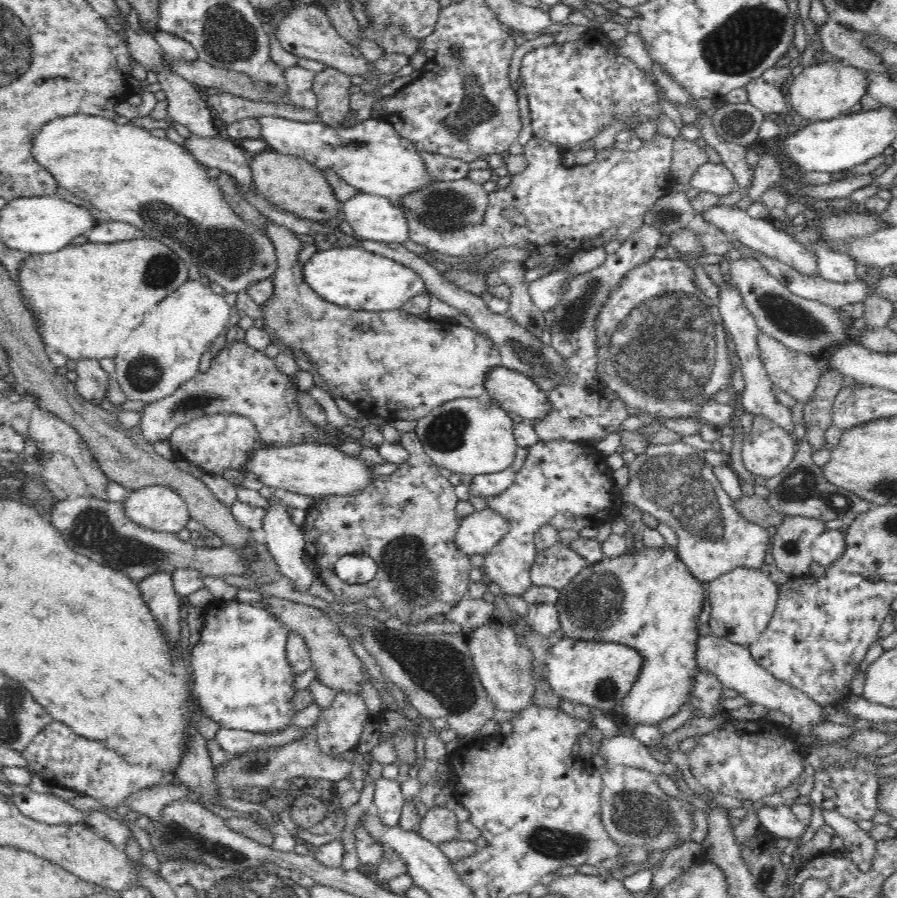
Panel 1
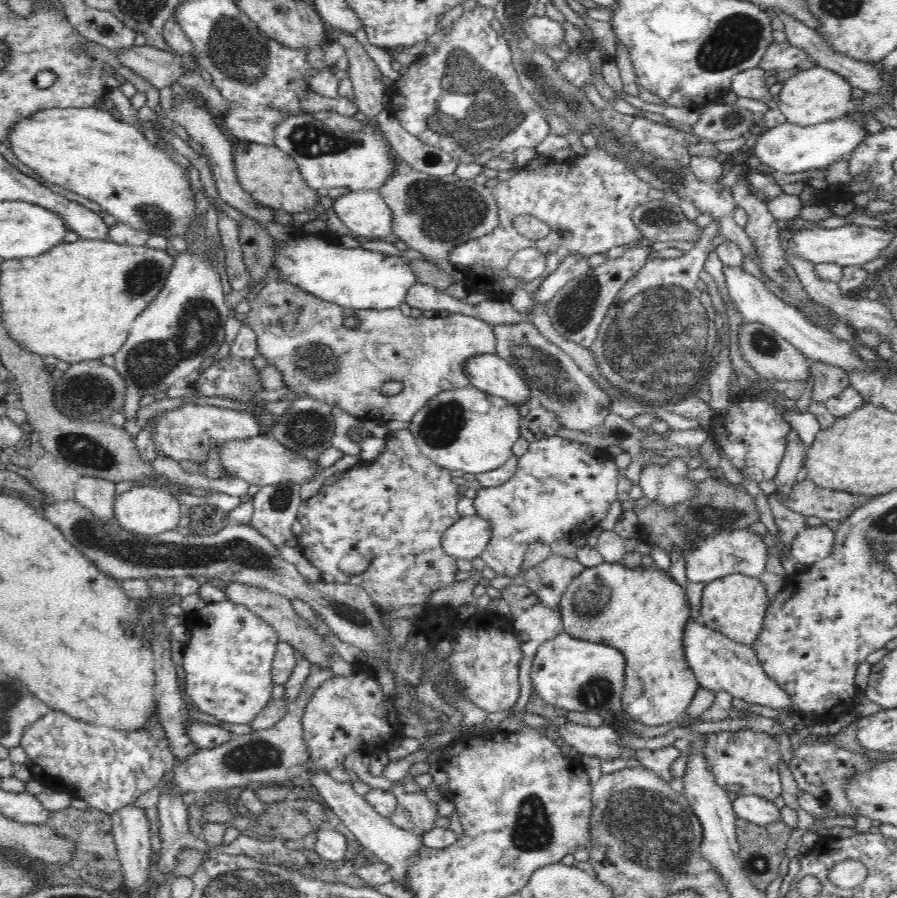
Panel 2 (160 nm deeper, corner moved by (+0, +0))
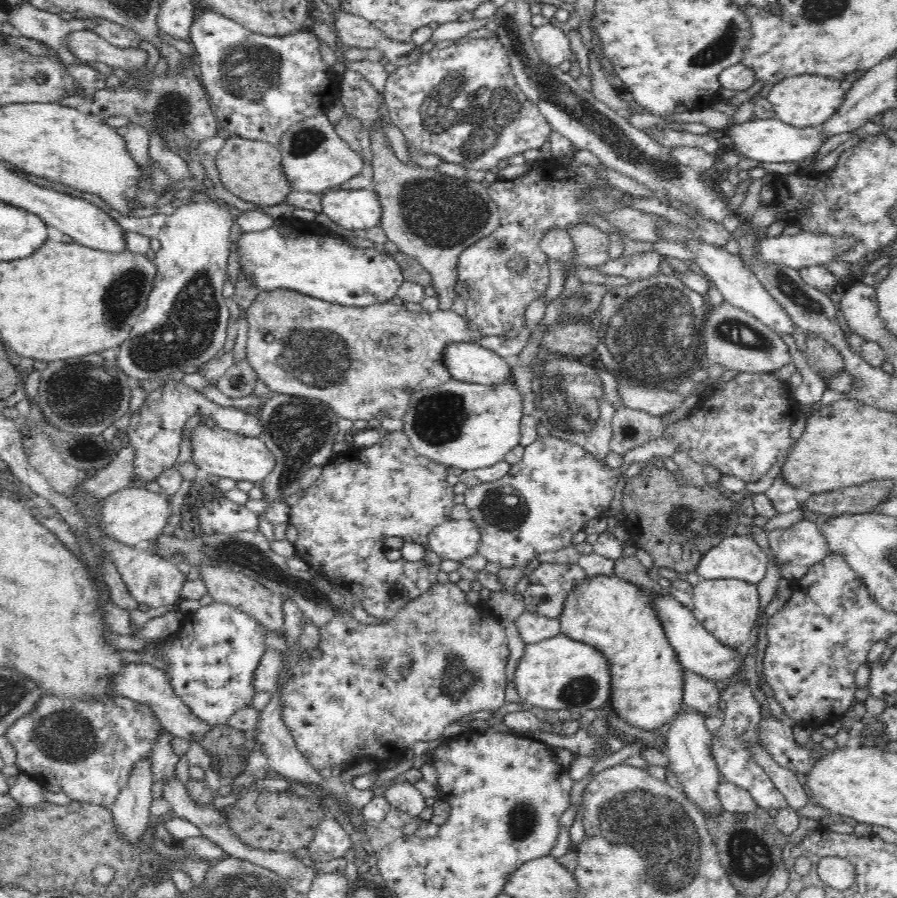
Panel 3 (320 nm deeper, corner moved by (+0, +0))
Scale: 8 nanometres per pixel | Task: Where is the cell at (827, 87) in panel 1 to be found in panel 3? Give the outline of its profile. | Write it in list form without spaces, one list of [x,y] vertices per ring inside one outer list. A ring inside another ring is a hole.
[[[814,74],[791,76],[775,83],[767,95],[777,119],[796,128],[819,126],[840,108],[847,92],[840,85],[840,78],[826,78]]]

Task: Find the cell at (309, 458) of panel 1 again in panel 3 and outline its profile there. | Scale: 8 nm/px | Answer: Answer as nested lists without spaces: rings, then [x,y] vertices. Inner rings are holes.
[[[204,421],[198,424],[186,438],[192,438],[192,458],[202,474],[216,475],[219,478],[233,478],[236,481],[263,481],[276,466],[276,459],[260,438],[220,429],[214,425],[209,428]]]

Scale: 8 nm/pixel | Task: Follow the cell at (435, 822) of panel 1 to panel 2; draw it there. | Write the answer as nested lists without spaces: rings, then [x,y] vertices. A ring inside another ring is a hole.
[[[399,790],[396,792],[396,799],[397,804],[408,811],[419,834],[435,827],[434,821],[438,817],[437,804],[430,802],[424,793],[405,793]]]

